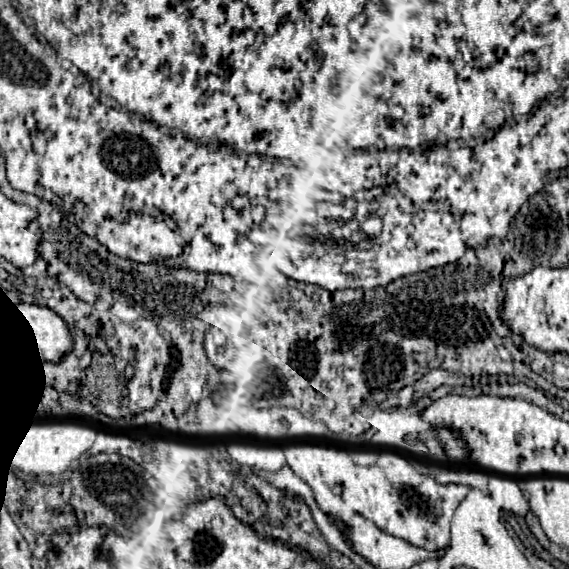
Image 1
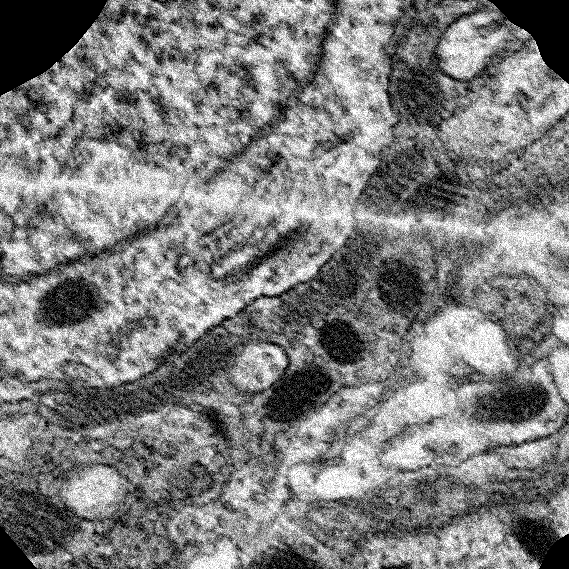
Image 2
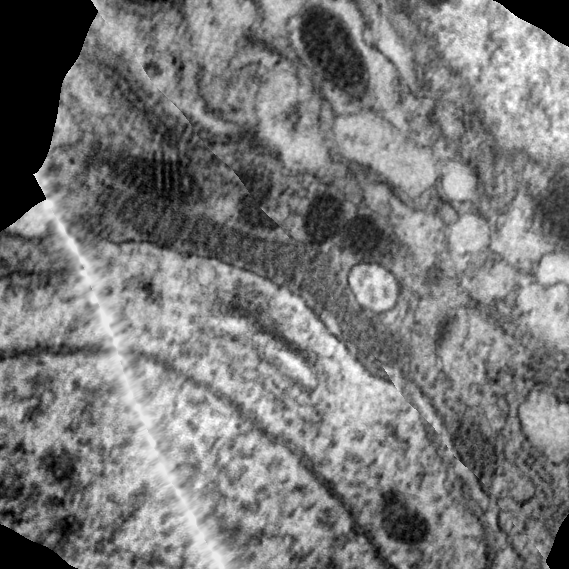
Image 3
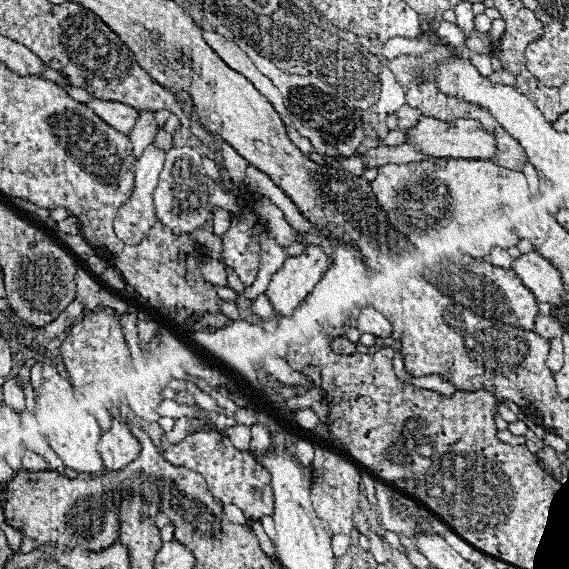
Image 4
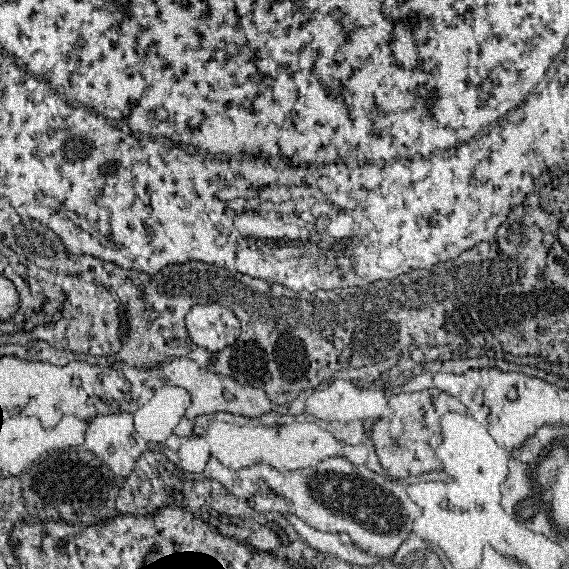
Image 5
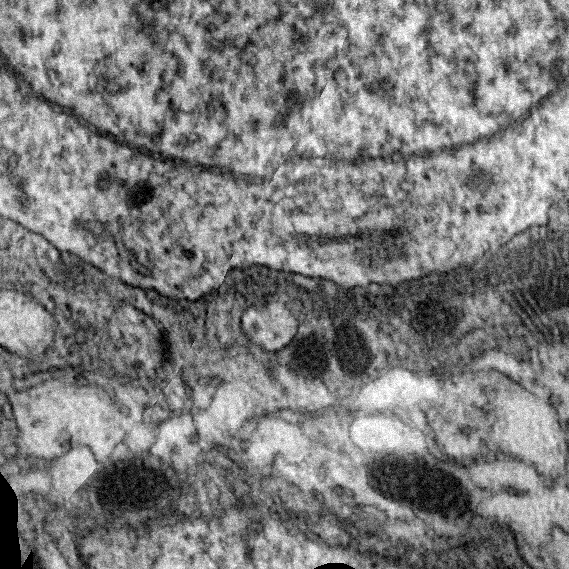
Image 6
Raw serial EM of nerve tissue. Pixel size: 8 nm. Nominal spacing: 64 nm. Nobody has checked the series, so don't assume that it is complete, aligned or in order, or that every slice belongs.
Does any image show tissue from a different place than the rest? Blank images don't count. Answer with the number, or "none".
4

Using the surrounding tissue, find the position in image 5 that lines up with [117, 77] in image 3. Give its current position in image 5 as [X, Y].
[564, 383]

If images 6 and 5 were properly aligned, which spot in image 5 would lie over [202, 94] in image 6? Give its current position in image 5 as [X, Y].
[174, 70]

